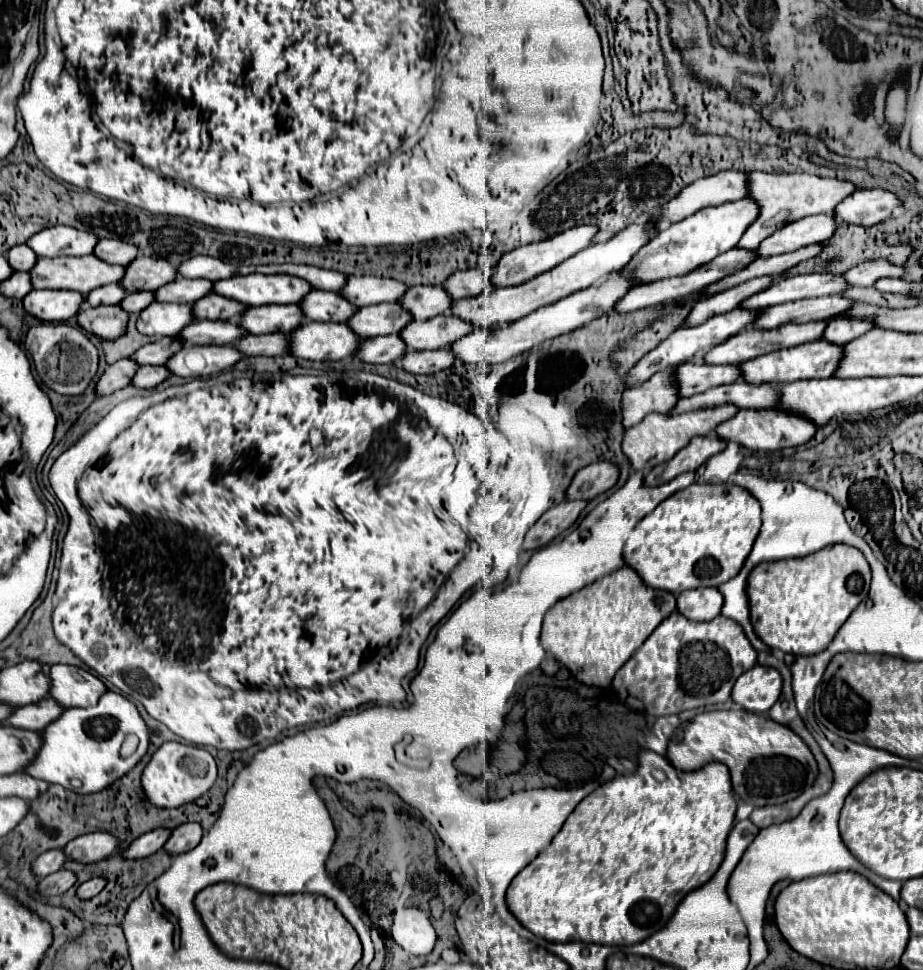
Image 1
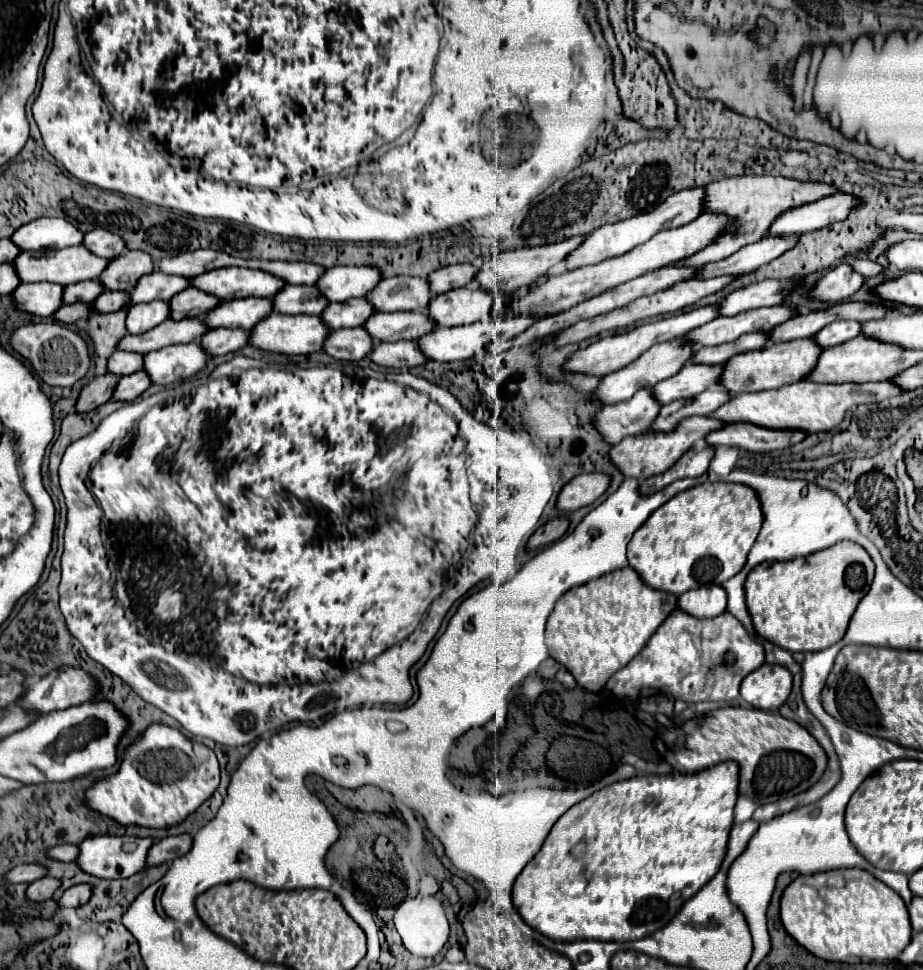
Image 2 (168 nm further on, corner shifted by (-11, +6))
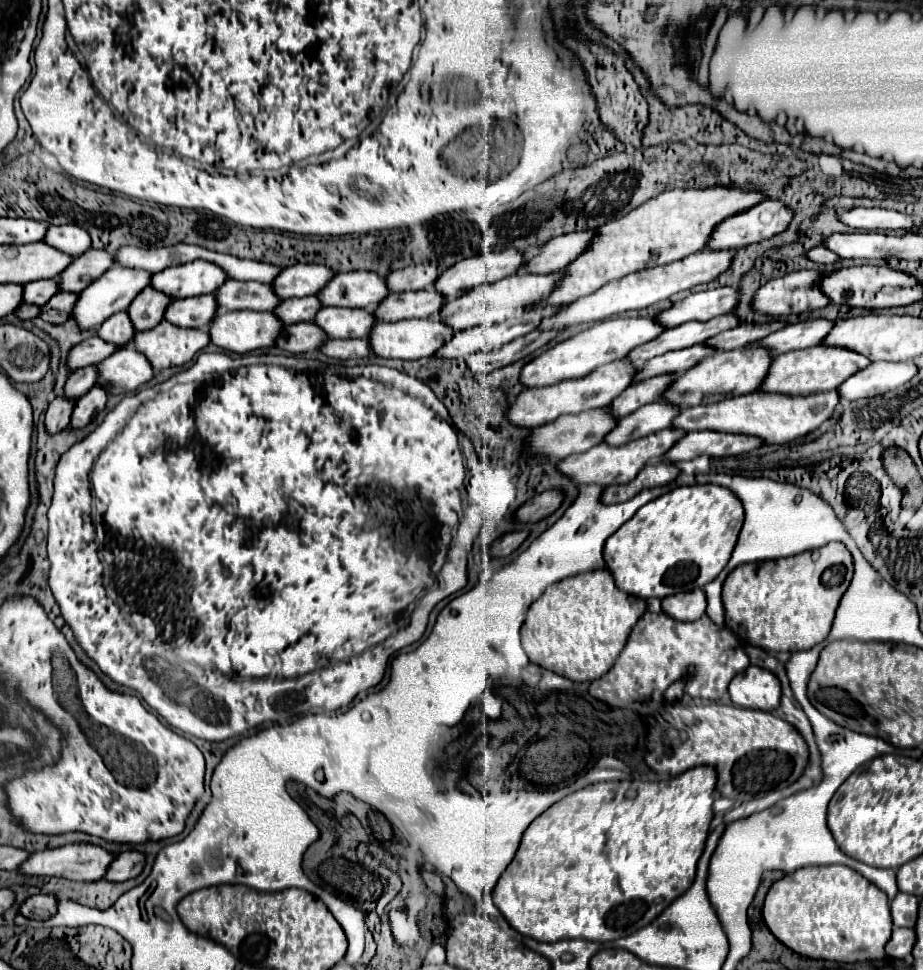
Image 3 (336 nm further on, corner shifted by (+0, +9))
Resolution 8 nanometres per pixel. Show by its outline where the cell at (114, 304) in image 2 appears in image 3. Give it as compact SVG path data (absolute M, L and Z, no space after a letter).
M57 292L57 296L53 296L49 300L49 304L41 306L41 320L49 322L49 324L63 324L73 310L73 304L77 300L77 294L69 294L69 292Z

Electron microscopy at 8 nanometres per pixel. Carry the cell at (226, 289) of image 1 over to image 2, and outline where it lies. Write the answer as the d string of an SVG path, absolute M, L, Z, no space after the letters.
M214 269L206 275L198 275L192 279L192 287L206 291L210 295L220 297L222 301L228 299L244 299L244 297L274 297L276 291L284 289L286 283L268 275L266 271L254 269Z

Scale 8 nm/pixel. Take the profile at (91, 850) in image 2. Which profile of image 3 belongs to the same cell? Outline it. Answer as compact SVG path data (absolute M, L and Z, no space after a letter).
M67 844L55 850L33 852L17 868L25 876L57 876L67 880L101 880L113 854L93 844Z

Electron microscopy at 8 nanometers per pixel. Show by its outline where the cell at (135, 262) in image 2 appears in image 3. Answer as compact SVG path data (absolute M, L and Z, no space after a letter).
M89 250L73 260L65 272L57 278L57 286L61 292L81 292L87 288L97 276L101 276L113 264L113 256L105 250Z

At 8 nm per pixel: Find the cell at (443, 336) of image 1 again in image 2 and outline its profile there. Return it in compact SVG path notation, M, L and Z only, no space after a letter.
M376 313L364 325L376 341L402 341L402 339L420 339L420 335L432 333L436 323L424 313Z

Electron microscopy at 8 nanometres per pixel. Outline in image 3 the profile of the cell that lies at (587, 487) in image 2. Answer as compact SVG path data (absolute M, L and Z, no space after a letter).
M557 490L537 494L529 502L517 508L515 520L517 522L539 522L545 516L549 516L551 512L555 512L561 506L561 500L563 500L563 494Z

